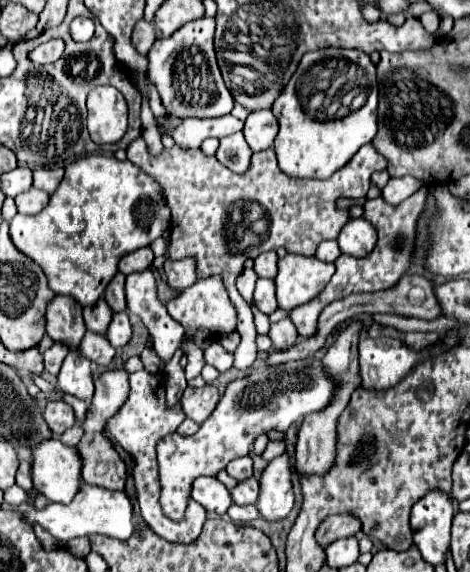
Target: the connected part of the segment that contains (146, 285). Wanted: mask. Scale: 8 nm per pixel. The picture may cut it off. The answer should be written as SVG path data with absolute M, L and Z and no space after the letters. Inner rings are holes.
M144 269L144 271L132 273L132 275L126 277L126 301L128 301L128 313L138 315L142 319L142 323L146 325L146 329L150 333L150 339L154 343L154 349L156 349L156 353L162 361L168 363L178 349L186 351L186 349L198 347L194 341L184 341L184 327L166 313L164 303L156 295L156 279L154 279L152 269Z

